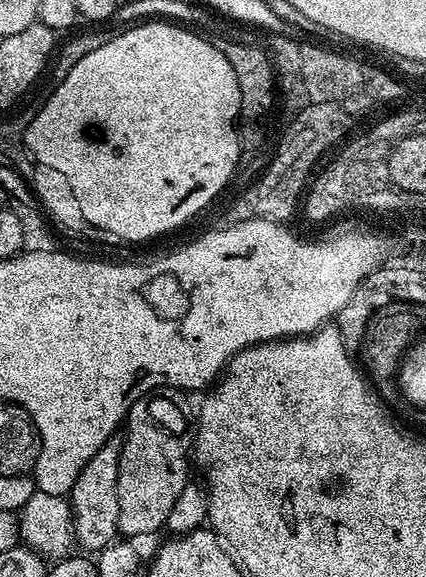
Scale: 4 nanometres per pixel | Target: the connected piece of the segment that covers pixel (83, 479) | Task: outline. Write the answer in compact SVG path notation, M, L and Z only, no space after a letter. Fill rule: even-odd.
M119 438L109 439L78 473L70 496L72 508L72 534L74 543L81 552L99 553L118 539L118 461L120 460Z

